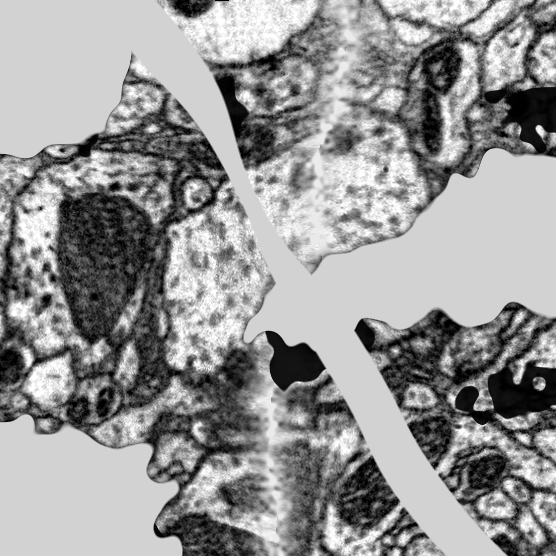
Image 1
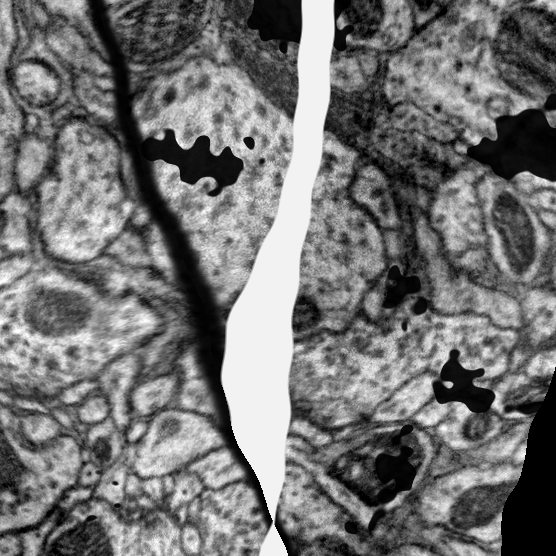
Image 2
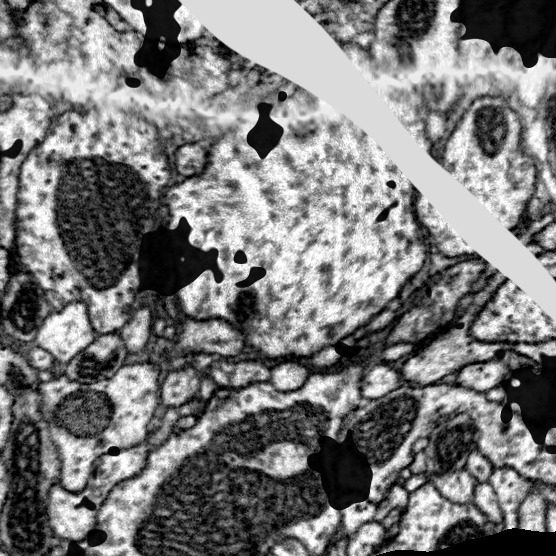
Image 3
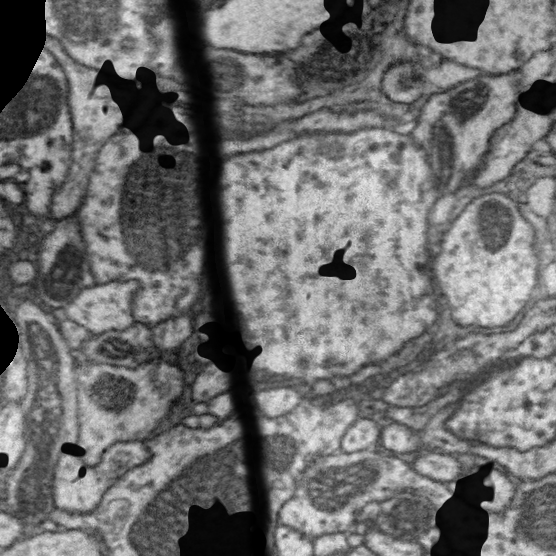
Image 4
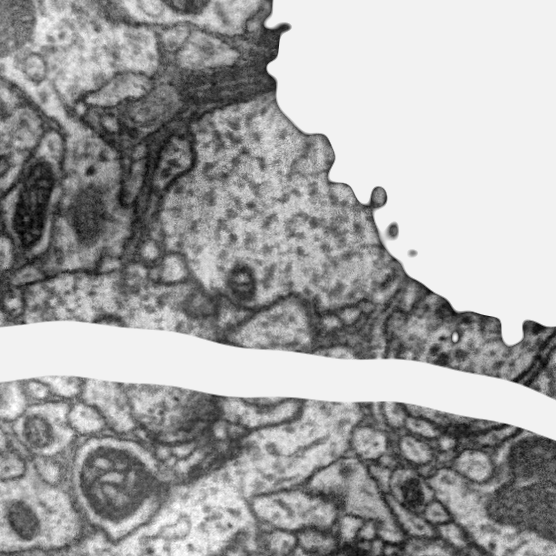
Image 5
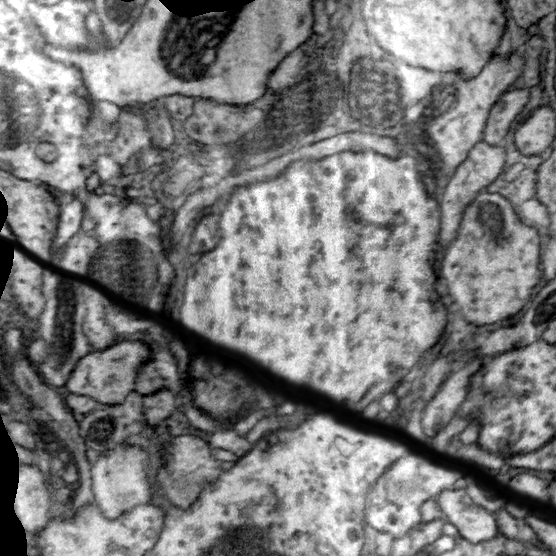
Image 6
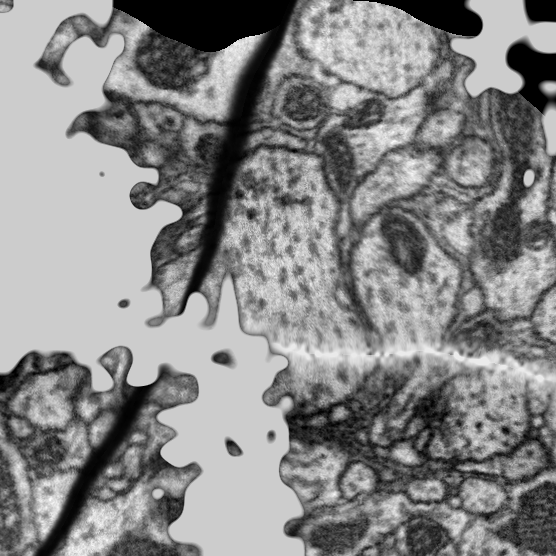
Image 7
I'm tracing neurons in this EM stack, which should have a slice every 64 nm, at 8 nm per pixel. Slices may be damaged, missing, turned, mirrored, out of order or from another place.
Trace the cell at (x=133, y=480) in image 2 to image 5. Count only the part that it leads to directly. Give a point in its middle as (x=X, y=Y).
(x=368, y=533)

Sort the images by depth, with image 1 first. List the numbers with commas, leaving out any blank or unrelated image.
1, 3, 4, 7, 6, 5, 2

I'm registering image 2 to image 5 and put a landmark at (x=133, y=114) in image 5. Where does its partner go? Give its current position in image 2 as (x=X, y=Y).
(x=407, y=147)

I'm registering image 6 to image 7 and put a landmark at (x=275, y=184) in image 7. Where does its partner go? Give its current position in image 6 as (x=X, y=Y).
(x=360, y=195)

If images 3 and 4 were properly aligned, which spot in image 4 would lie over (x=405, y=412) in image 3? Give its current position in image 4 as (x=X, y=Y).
(x=373, y=474)

